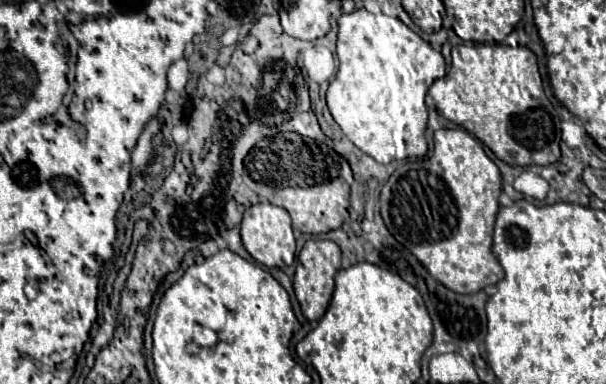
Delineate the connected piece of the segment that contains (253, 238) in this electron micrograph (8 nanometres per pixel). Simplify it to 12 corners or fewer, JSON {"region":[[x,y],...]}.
{"region":[[257,195],[241,223],[249,255],[265,267],[295,261],[291,217]]}

